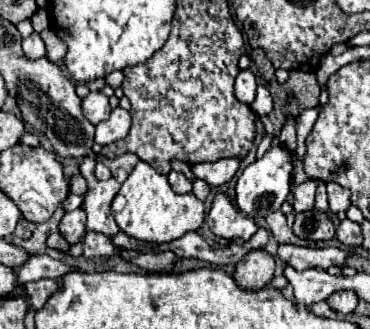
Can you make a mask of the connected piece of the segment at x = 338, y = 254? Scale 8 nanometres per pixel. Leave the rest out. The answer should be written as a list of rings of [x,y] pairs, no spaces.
[[[280,245],[278,257],[286,265],[294,267],[296,271],[304,271],[304,269],[328,269],[332,265],[342,267],[348,253],[336,247],[312,249],[312,247],[298,247],[298,245]]]

